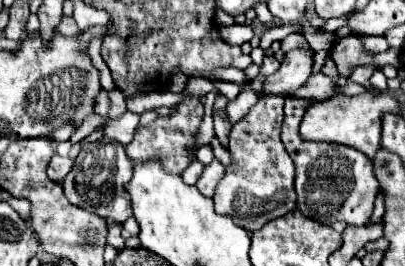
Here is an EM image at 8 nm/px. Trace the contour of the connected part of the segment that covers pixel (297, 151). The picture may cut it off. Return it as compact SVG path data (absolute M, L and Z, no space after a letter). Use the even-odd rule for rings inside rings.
M287 98L285 100L285 122L281 130L281 140L289 152L289 156L295 162L295 192L297 192L297 208L309 216L319 218L323 216L323 210L315 210L311 206L335 206L331 212L339 220L351 224L351 226L365 226L367 220L373 214L373 202L379 192L379 182L373 174L371 160L359 152L351 150L347 146L335 146L327 142L305 142L299 136L299 120L303 118L303 110L307 108L307 100L303 98Z

